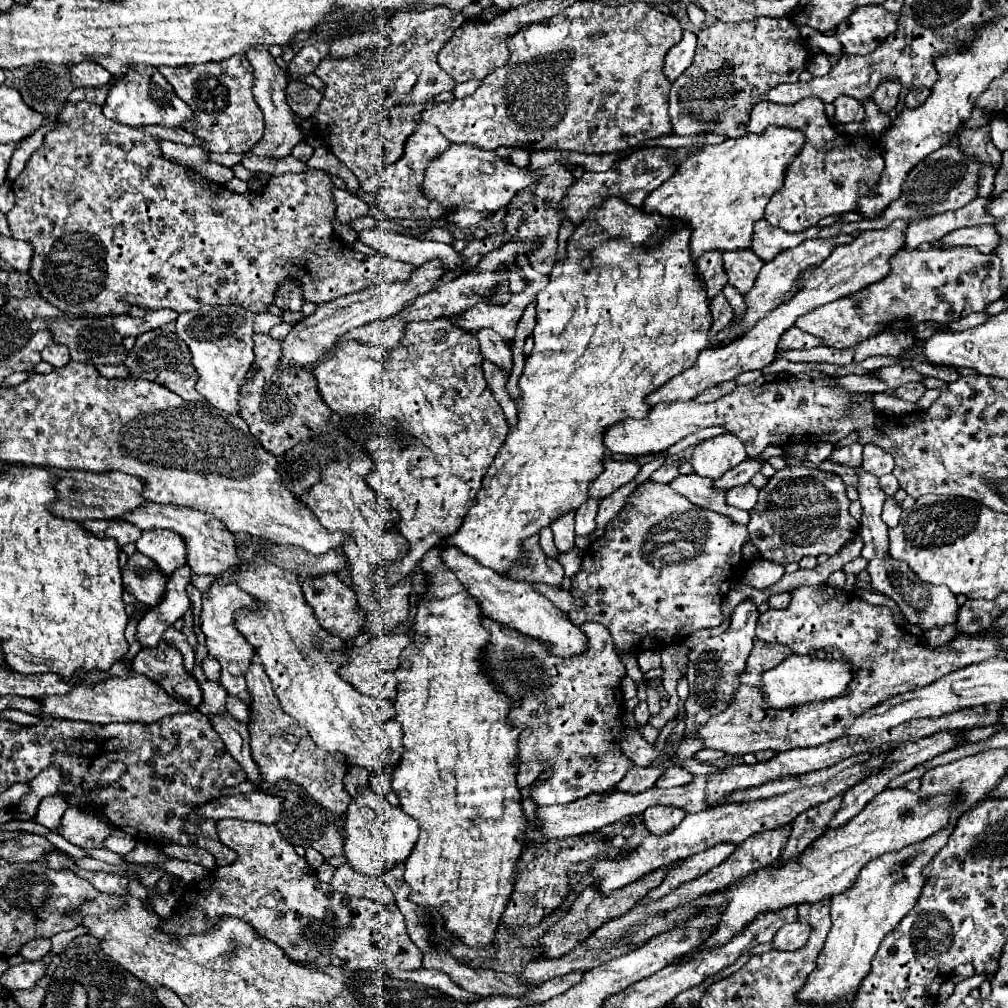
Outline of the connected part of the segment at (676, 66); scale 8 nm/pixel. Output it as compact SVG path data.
M684 32L682 40L668 50L666 60L664 60L662 72L668 78L668 82L674 82L692 64L694 50L696 50L696 36L690 32Z

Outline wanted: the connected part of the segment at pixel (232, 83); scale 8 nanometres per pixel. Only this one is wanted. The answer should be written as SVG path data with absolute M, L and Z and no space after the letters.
M230 56L212 64L168 68L160 66L160 74L174 86L178 98L182 98L194 112L192 120L186 120L182 128L202 140L206 152L236 152L246 154L262 136L262 110L252 96L252 66L244 56Z

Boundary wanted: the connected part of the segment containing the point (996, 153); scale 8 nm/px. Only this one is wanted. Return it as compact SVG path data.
M980 126L980 128L964 130L964 132L960 132L958 140L960 140L960 148L968 156L972 156L972 158L976 158L976 160L982 162L980 192L978 192L978 196L992 194L994 174L996 174L996 166L1002 160L1002 152L990 140L990 128L988 126Z

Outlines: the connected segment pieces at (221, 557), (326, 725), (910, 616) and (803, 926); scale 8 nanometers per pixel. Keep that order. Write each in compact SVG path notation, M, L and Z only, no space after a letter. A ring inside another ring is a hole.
M148 502L148 504L134 508L132 512L126 512L122 516L122 520L134 524L142 532L146 532L146 530L170 530L170 532L182 536L186 542L186 564L190 566L190 570L194 574L220 576L220 572L234 568L234 564L238 562L234 536L228 530L224 530L224 526L214 516L208 516L208 514L202 514L202 512L196 512L190 508L176 508L170 504Z
M256 558L254 566L240 566L234 580L236 580L236 584L240 584L248 594L252 594L260 602L258 608L244 610L244 612L236 614L236 628L244 634L244 638L258 652L260 664L264 666L264 672L268 674L274 694L278 696L284 712L290 714L300 726L304 726L310 732L314 744L320 750L330 752L330 754L338 752L346 758L348 764L366 768L370 774L392 772L400 764L402 754L404 754L402 728L400 728L400 724L396 724L394 708L388 700L382 700L376 696L364 696L364 694L356 692L352 686L348 686L348 682L340 680L330 654L332 654L332 650L344 648L344 644L338 642L336 638L328 636L328 632L322 632L320 624L316 624L312 610L306 606L298 578L288 572L282 572L278 566L270 564L264 558ZM316 638L320 638L322 642L328 642L332 650L318 650Z
M862 468L856 470L860 484L858 484L858 494L860 494L860 504L862 504L862 520L860 520L860 536L864 538L864 550L862 556L868 560L868 572L872 576L872 588L888 598L892 598L904 620L912 626L920 626L922 630L932 630L932 628L942 628L946 624L954 624L958 618L958 602L956 596L952 592L948 592L948 588L944 586L932 586L924 580L920 580L904 562L896 562L890 558L888 548L890 548L890 540L888 540L888 526L880 520L882 514L882 506L886 502L886 494L882 494L882 490L878 488L878 478L874 474L864 472Z
M806 922L786 924L784 928L780 928L780 932L776 934L776 940L772 940L772 944L776 950L798 950L808 942L810 932L812 932L812 926Z

